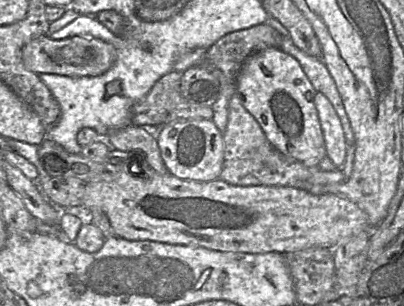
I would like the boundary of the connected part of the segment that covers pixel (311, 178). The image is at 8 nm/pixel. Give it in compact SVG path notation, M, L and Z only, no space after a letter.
M237 93L229 102L228 124L223 133L224 162L220 178L238 186L292 186L309 193L313 186L325 186L346 180L341 169L322 171L319 167L307 167L276 150L266 138L256 119L246 110Z

